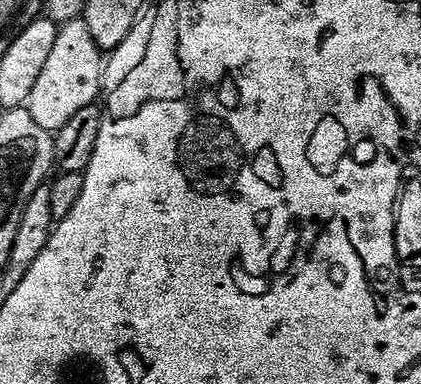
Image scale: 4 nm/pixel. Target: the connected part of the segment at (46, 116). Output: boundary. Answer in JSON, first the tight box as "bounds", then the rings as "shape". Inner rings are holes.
{"bounds":[25,17,104,132],"shape":[[[82,17],[62,23],[57,40],[53,40],[53,48],[27,97],[25,105],[29,116],[33,116],[41,128],[52,132],[59,130],[80,108],[92,105],[100,97],[104,65],[99,45],[89,36],[89,28]]]}

